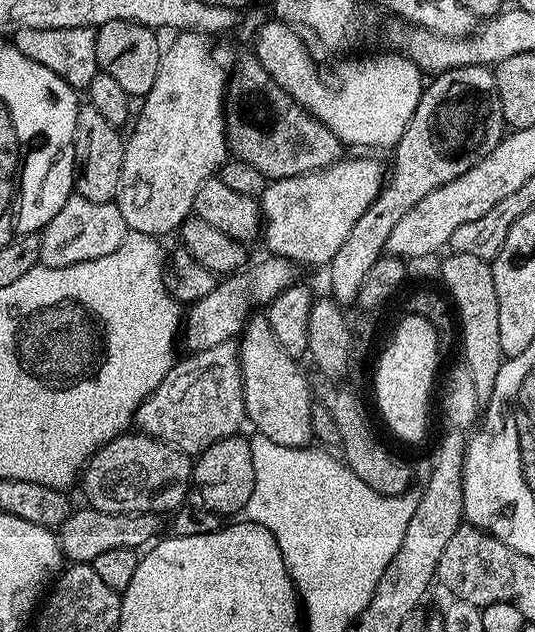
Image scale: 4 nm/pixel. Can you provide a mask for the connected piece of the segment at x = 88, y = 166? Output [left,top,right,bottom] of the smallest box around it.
[74,103,126,203]

